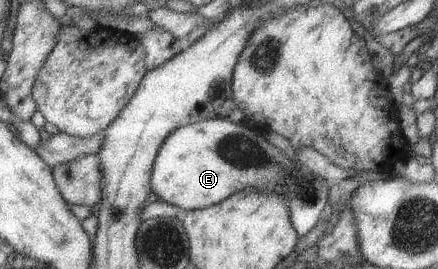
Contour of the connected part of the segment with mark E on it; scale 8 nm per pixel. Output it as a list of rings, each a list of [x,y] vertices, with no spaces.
[[[223,118],[206,119],[173,130],[160,145],[150,171],[155,199],[185,211],[211,207],[246,187],[280,193],[289,206],[289,219],[298,237],[320,219],[330,188],[304,165],[292,164],[259,133]]]

